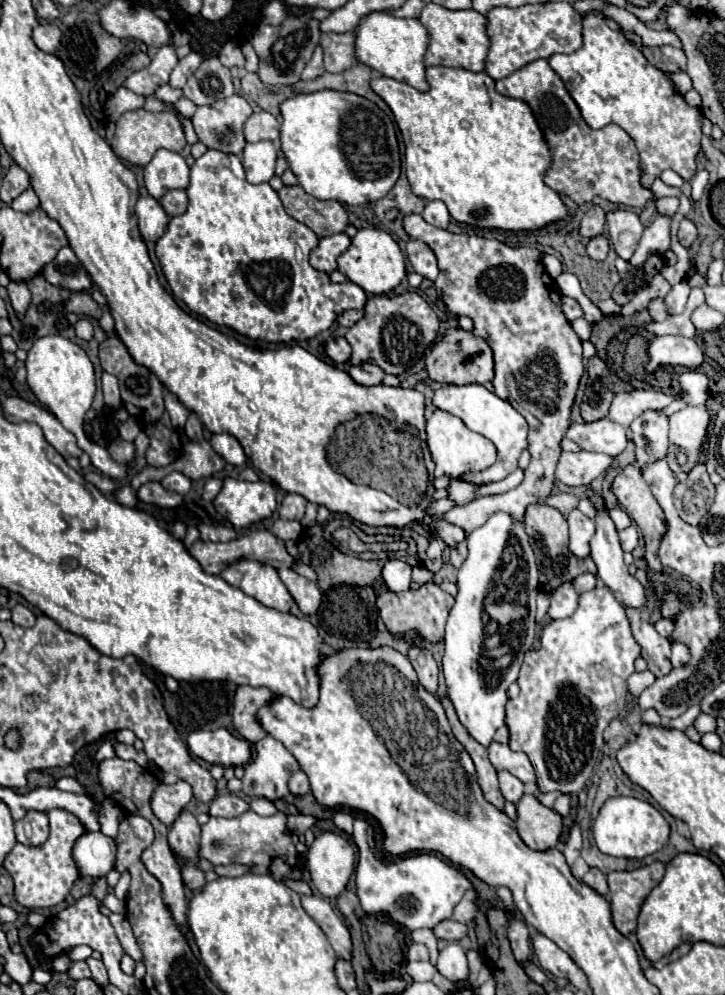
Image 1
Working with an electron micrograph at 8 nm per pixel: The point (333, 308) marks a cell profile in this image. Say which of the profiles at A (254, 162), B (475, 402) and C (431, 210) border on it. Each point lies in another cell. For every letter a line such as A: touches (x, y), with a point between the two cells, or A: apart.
A: touches (245, 174)
B: apart
C: apart

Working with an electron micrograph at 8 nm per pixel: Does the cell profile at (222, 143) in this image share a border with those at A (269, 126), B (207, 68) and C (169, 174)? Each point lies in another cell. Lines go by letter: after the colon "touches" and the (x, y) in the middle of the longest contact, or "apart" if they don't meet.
A: touches (243, 126)
B: touches (216, 99)
C: apart

